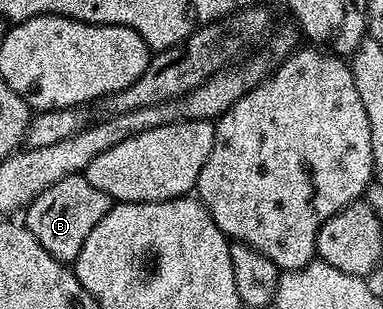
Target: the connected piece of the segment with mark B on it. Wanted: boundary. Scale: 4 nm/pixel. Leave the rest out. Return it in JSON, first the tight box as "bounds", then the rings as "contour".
{"bounds":[26,173,112,263],"contour":[[[71,173],[66,179],[58,179],[42,195],[32,197],[26,210],[26,224],[28,229],[50,251],[54,259],[65,263],[75,262],[76,257],[82,251],[82,243],[98,227],[100,220],[112,210],[112,198],[106,195],[106,191],[98,191],[94,183],[90,183],[79,173]]]}

